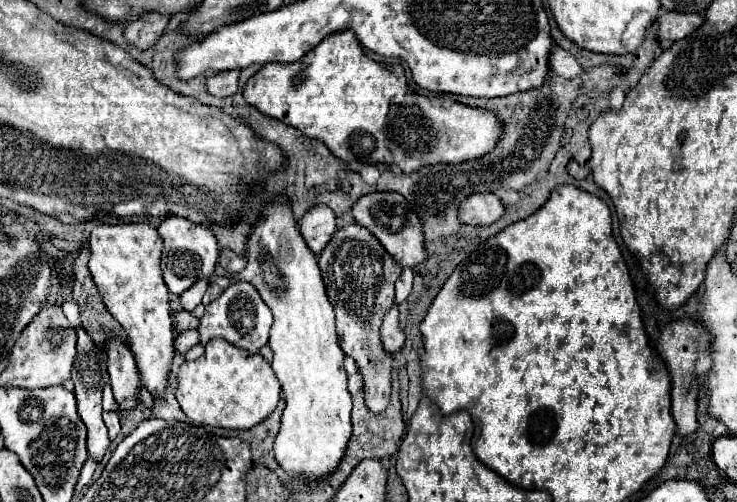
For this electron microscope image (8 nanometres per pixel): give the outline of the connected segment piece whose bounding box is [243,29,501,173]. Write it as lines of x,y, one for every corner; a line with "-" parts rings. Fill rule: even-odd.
347,29
325,37
315,49
311,49
305,57
301,57
295,63
263,65
247,81
243,97
263,115
293,125
303,135
325,143
335,157
347,163
351,161
359,161
363,165
383,163
399,167
403,173
413,173
419,167
431,163
461,163
483,157
497,145
501,137
499,119
485,109
467,107
443,95
427,97
411,93
403,69
399,65
383,65
373,61
369,55
365,55
361,43
357,41
357,35
353,31
347,33
-
385,149
389,151
391,161
385,161

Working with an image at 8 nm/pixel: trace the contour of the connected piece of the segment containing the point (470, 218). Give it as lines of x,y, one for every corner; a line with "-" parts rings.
473,193
459,205
459,219
465,225
491,225
503,215
505,207
493,193

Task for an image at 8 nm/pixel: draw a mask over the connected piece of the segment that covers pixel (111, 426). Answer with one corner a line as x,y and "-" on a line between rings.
107,411
103,413
103,421
107,425
107,431
109,431
109,439
113,441
119,433
119,417
117,417
117,411

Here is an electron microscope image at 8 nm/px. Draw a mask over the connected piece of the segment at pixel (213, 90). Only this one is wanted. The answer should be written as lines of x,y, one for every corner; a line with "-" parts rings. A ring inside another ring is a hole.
239,71
215,73
207,77
207,93
215,97
229,97
237,91
237,81
239,81

